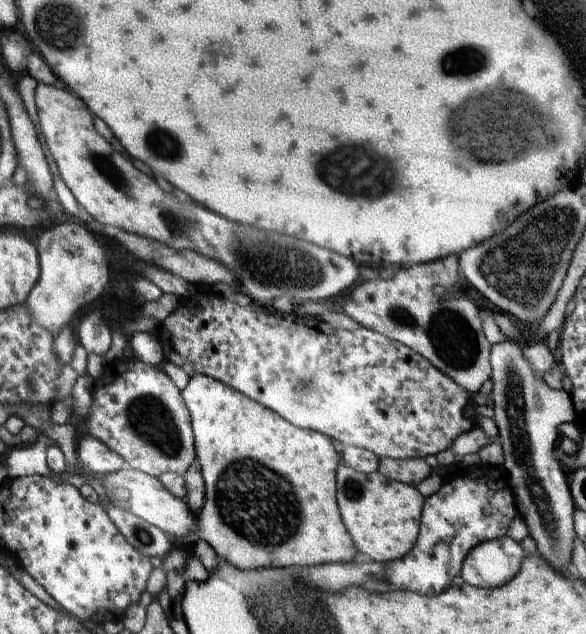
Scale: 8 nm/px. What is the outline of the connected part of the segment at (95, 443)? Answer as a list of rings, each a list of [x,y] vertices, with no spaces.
[[[90,434],[80,435],[77,446],[77,459],[84,469],[94,475],[103,476],[129,468],[129,465],[118,453],[114,453],[110,447]]]

